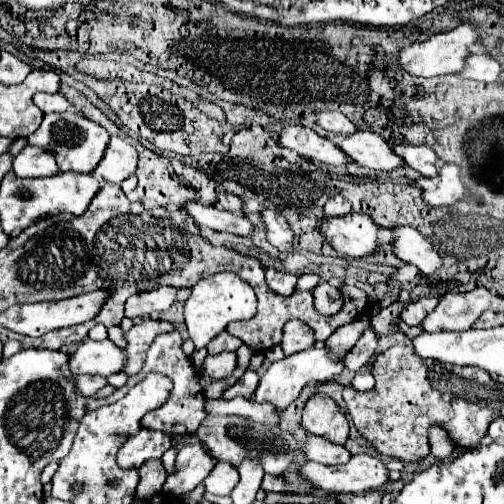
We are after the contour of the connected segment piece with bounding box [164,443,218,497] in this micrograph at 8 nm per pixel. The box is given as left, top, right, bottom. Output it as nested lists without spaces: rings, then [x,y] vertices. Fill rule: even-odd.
[[[200,443],[182,447],[176,457],[176,473],[168,475],[164,493],[174,493],[178,497],[190,493],[208,477],[216,463],[216,457],[212,457]]]

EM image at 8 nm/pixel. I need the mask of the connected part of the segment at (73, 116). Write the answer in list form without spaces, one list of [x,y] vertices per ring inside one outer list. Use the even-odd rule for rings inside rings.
[[[64,111],[64,113],[46,113],[42,119],[42,125],[28,137],[30,145],[38,145],[46,151],[50,151],[60,167],[60,171],[74,171],[74,173],[92,173],[100,159],[104,157],[104,149],[108,147],[108,131],[84,115],[76,111]]]

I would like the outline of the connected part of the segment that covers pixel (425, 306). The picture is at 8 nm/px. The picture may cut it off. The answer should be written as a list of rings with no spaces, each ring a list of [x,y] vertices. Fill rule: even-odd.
[[[422,297],[422,299],[418,299],[418,301],[408,303],[408,305],[402,309],[400,317],[402,317],[402,321],[406,321],[408,325],[418,325],[418,323],[422,321],[422,317],[426,317],[436,305],[438,305],[438,297]]]

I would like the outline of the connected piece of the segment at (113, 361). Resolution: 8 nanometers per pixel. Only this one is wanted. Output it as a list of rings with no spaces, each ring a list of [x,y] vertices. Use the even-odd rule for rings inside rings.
[[[110,339],[104,341],[82,341],[68,359],[68,367],[74,375],[102,375],[108,377],[112,373],[118,373],[124,363],[124,351],[116,347]]]

